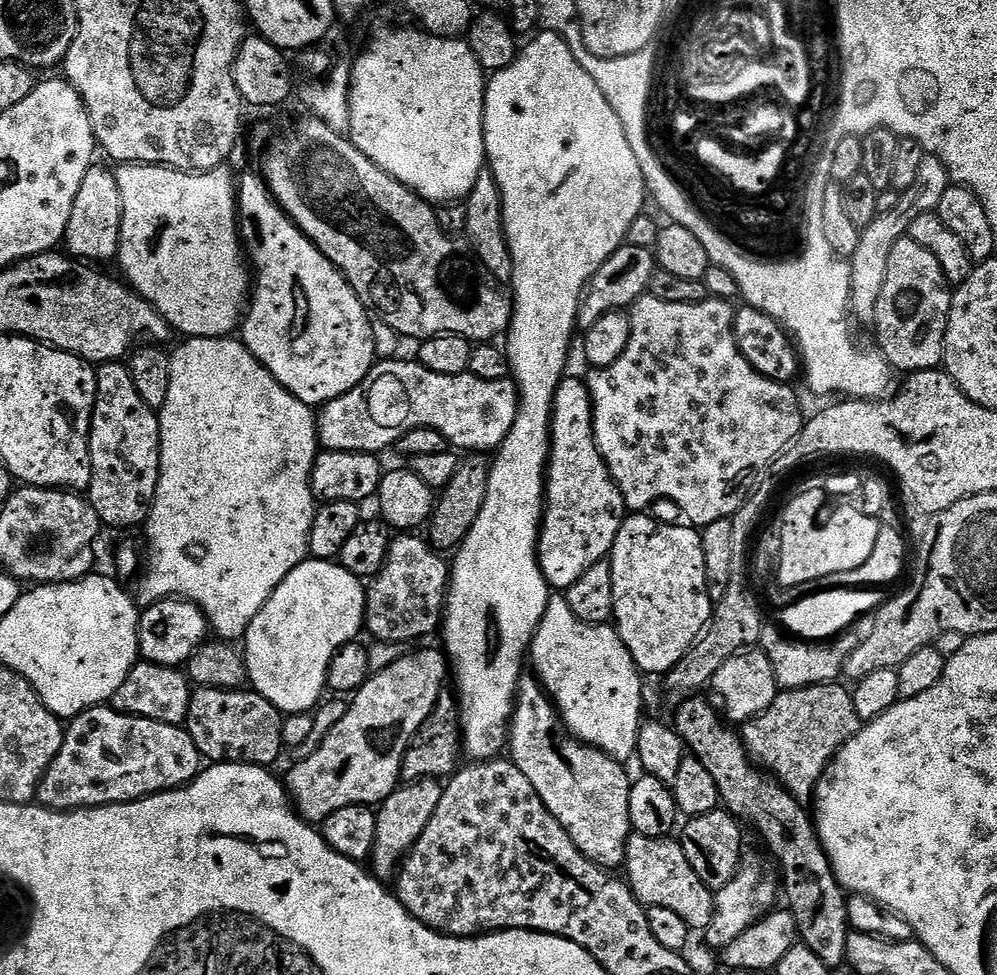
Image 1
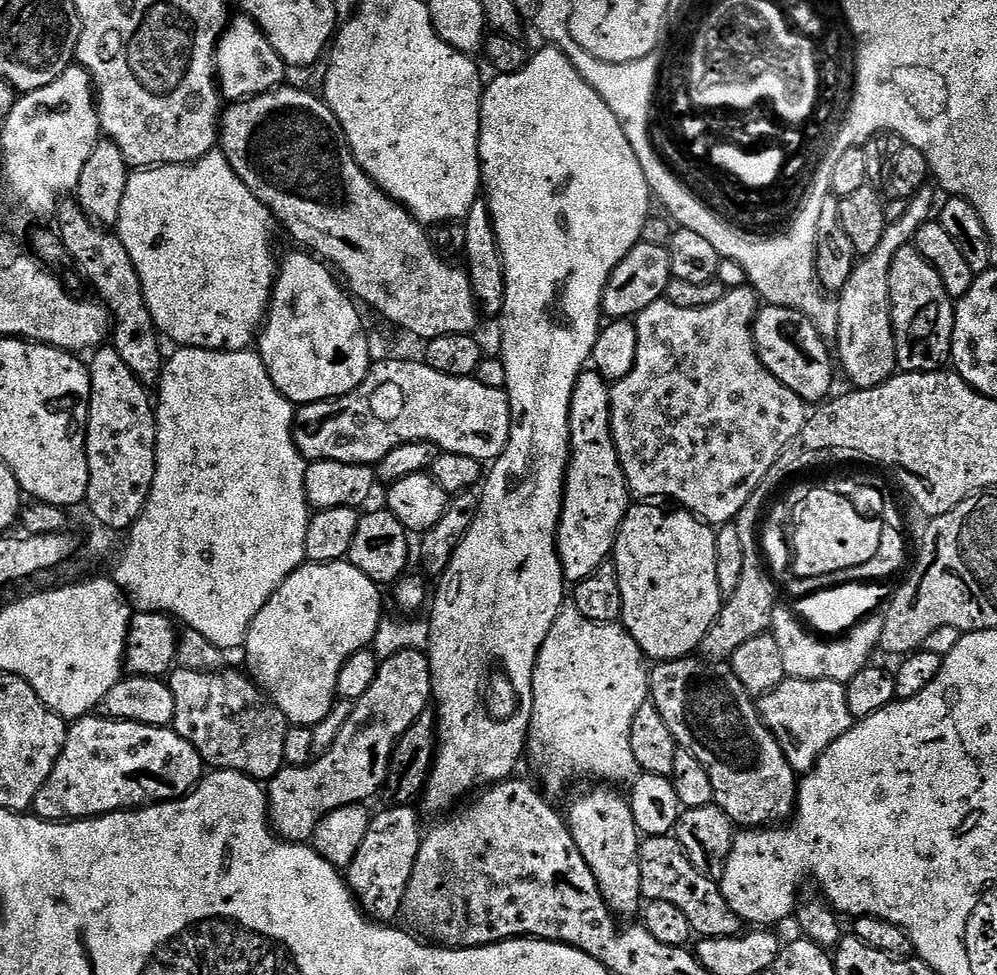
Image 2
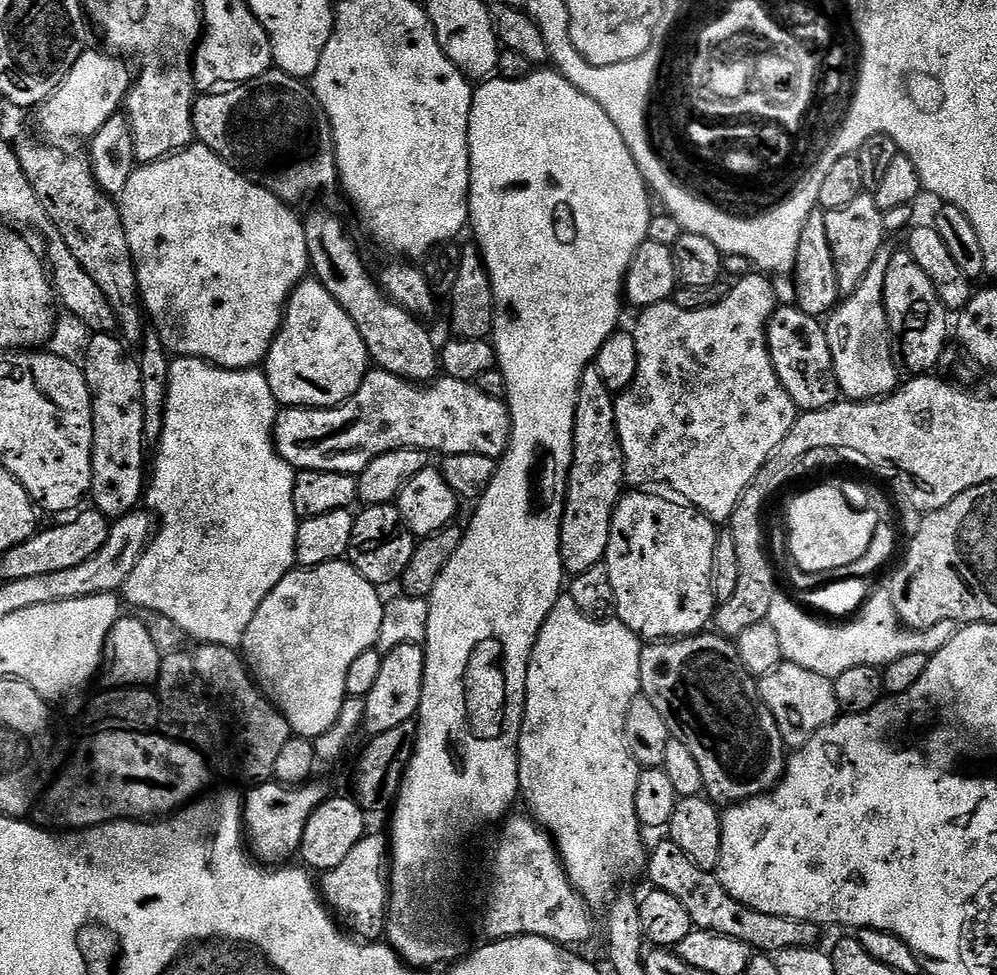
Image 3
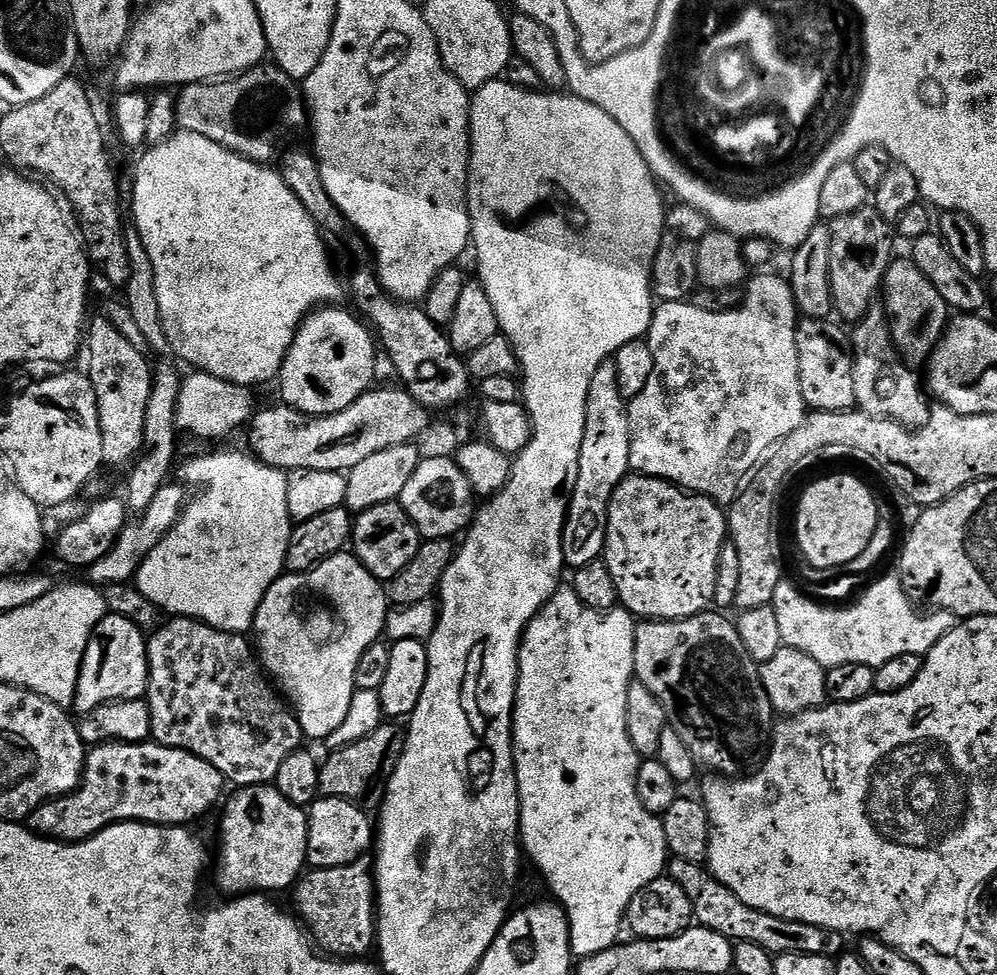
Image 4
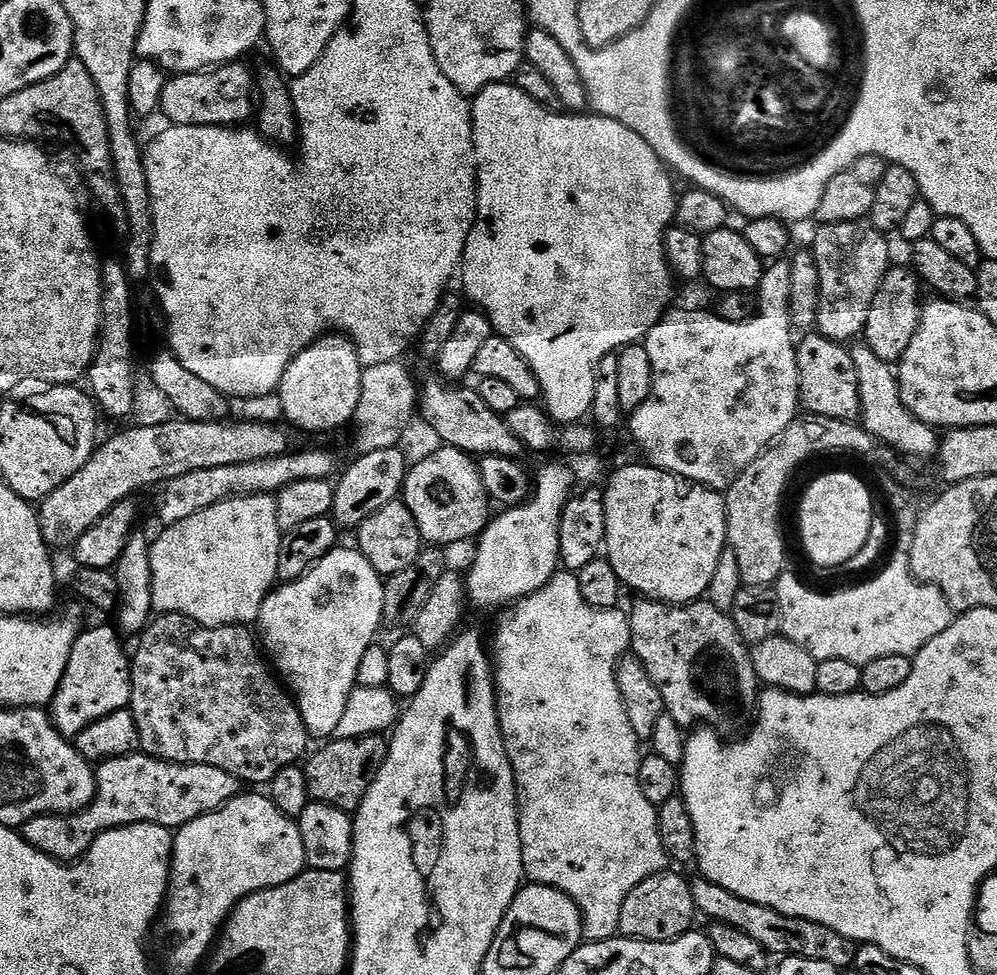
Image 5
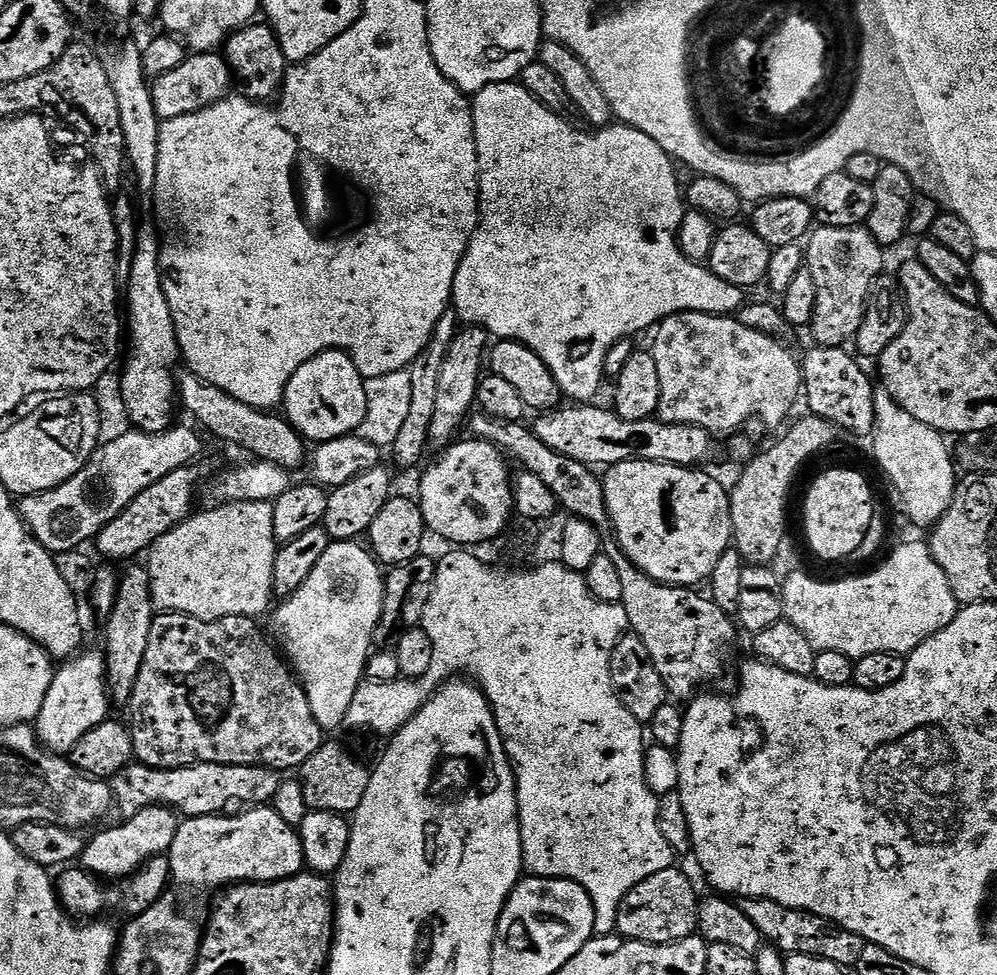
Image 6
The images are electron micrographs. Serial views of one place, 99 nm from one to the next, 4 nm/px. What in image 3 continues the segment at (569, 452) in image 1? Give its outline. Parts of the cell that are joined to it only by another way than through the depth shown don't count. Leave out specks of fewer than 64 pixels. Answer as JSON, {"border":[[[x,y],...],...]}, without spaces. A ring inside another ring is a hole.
{"border":[[[589,366],[580,379],[576,399],[576,421],[572,431],[572,469],[560,523],[560,553],[564,571],[575,574],[590,570],[608,555],[612,515],[625,491],[624,455],[616,429],[614,393],[602,382],[602,374]]]}

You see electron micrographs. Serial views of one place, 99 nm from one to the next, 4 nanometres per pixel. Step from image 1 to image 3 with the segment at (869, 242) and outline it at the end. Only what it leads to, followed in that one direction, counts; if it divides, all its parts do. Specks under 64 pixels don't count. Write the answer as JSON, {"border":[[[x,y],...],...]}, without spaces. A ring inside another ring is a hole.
{"border":[[[888,246],[878,250],[874,266],[870,266],[866,278],[862,278],[858,290],[847,293],[826,320],[834,374],[838,378],[841,397],[849,400],[879,400],[890,396],[902,380],[896,354],[892,351],[892,331],[888,328],[884,301],[886,266],[890,266],[892,254],[893,249]]]}

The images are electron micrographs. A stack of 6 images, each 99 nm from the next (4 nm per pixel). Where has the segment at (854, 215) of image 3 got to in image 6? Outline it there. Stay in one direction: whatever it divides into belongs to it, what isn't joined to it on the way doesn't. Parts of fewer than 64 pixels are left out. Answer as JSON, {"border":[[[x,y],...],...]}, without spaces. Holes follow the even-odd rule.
{"border":[[[820,226],[807,237],[806,270],[814,278],[814,286],[818,289],[810,333],[819,347],[842,348],[855,341],[866,314],[872,284],[885,271],[884,252],[885,249],[864,226]]]}

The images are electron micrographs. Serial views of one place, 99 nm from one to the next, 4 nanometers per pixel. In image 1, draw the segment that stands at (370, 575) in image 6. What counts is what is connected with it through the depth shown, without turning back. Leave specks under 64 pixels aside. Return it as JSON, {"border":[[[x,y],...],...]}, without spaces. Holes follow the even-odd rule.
{"border":[[[306,558],[270,594],[266,606],[258,610],[254,622],[242,641],[244,665],[248,668],[248,684],[262,698],[266,698],[282,714],[293,716],[299,712],[311,713],[325,699],[328,688],[330,662],[342,646],[353,643],[365,627],[364,611],[368,594],[361,577],[350,574],[336,560]]]}

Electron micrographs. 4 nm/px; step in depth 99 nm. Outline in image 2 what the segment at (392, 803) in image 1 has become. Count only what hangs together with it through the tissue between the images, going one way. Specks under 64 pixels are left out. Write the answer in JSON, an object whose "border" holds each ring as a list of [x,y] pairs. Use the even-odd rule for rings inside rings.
{"border":[[[388,806],[385,809],[385,812],[372,816],[366,838],[362,838],[362,846],[358,846],[358,854],[354,854],[354,862],[350,862],[346,869],[346,879],[348,889],[356,897],[364,915],[377,924],[391,925],[395,921],[392,919],[395,916],[397,919],[404,910],[404,895],[418,858],[422,827],[415,807]]]}

